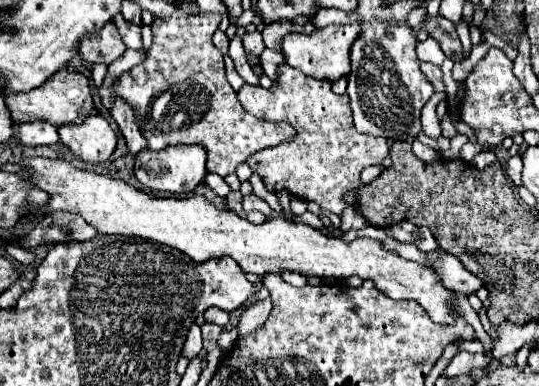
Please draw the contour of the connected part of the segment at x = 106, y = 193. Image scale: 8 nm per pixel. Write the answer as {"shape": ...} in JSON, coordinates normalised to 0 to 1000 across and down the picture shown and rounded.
{"shape":[[[61,407],[43,412],[35,427],[58,433],[61,453],[54,459],[54,469],[69,484],[80,484],[80,495],[95,505],[91,531],[80,536],[72,557],[91,557],[98,547],[143,552],[165,583],[176,583],[176,593],[191,609],[247,609],[280,619],[325,640],[369,681],[391,666],[425,661],[443,681],[455,707],[473,712],[518,707],[521,697],[625,723],[662,712],[670,723],[692,728],[696,744],[703,744],[725,775],[770,775],[777,790],[788,795],[788,806],[807,837],[840,837],[848,821],[859,821],[878,847],[881,878],[892,883],[900,904],[911,904],[911,873],[896,852],[881,801],[870,790],[866,764],[852,754],[833,754],[803,697],[755,676],[729,650],[718,650],[707,624],[666,614],[651,630],[640,630],[629,614],[607,614],[592,593],[581,593],[566,578],[536,573],[529,562],[499,562],[492,578],[469,583],[425,541],[403,541],[377,505],[336,516],[273,505],[250,484],[239,484],[232,469],[143,438],[113,412]]]}

